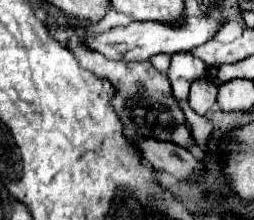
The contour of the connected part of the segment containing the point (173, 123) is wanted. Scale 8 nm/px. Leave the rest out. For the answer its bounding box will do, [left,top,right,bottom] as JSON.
[71,34,195,150]

